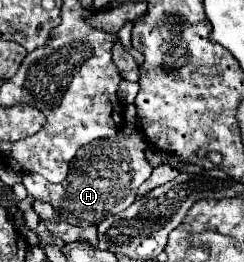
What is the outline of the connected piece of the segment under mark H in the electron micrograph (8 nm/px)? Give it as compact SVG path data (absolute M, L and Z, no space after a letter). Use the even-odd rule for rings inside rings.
M119 130L117 136L89 142L77 150L69 174L61 184L51 184L39 174L23 174L23 186L33 200L49 202L61 220L75 226L97 226L107 216L119 214L121 208L127 208L137 198L139 186L153 170L145 160L147 140L141 136L139 130L133 134Z

